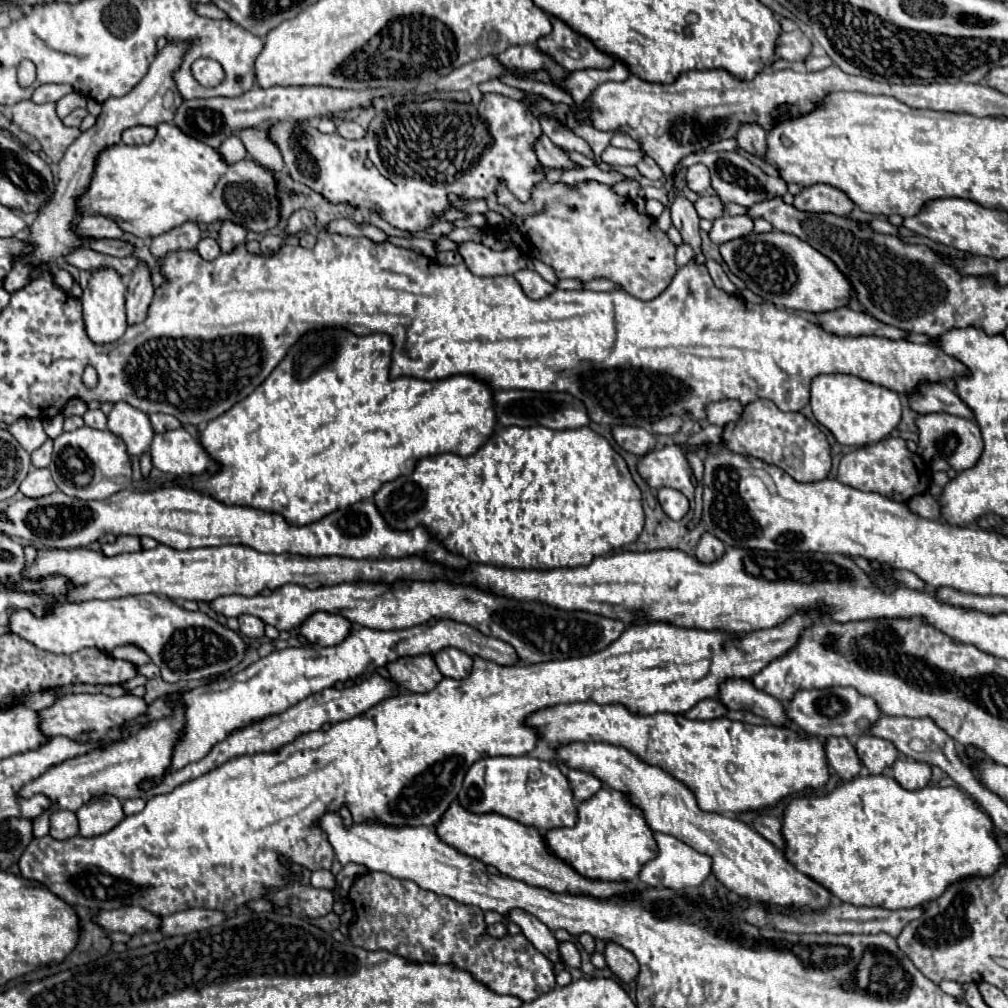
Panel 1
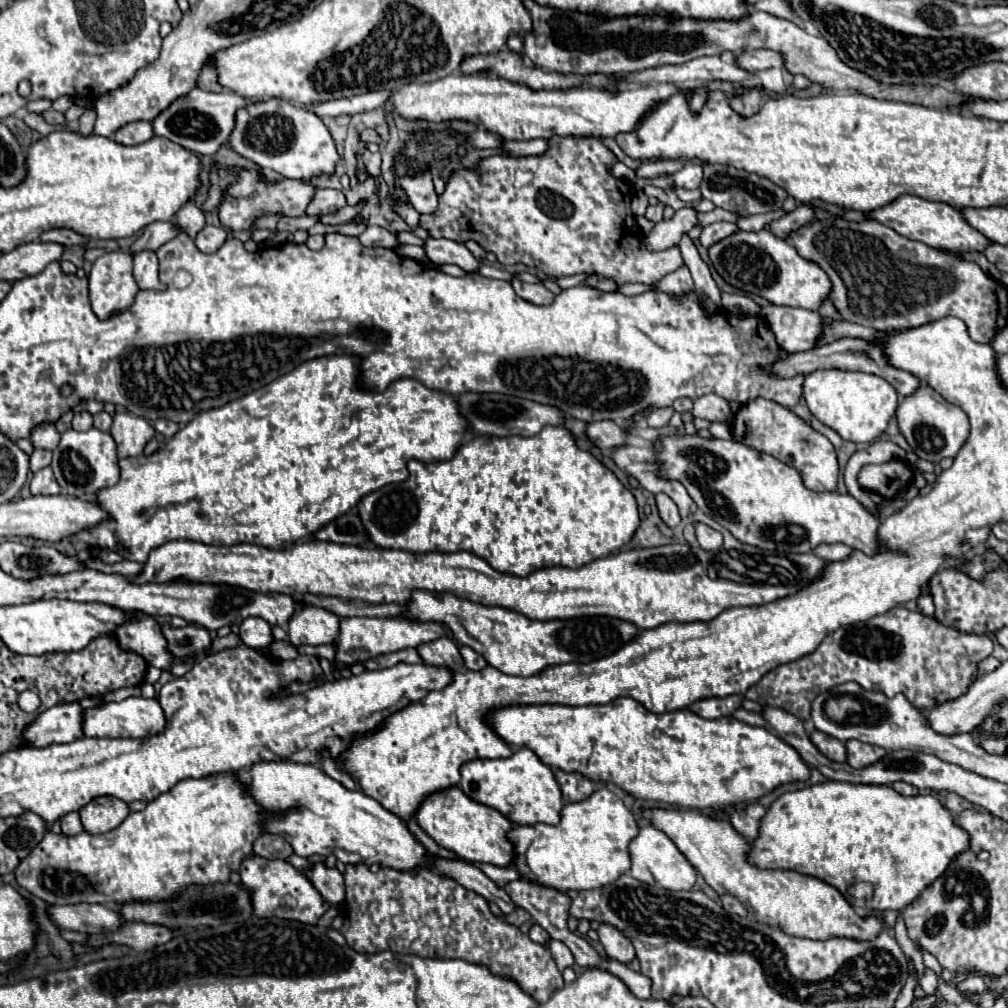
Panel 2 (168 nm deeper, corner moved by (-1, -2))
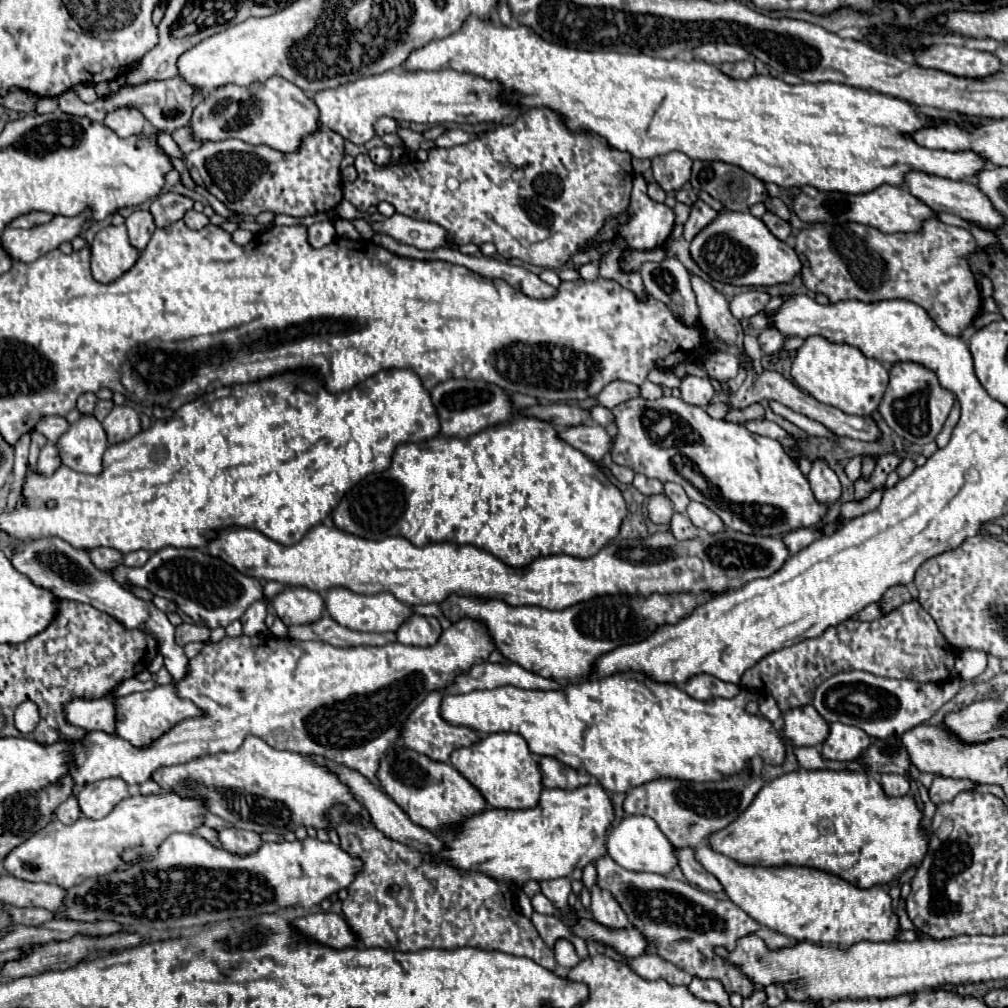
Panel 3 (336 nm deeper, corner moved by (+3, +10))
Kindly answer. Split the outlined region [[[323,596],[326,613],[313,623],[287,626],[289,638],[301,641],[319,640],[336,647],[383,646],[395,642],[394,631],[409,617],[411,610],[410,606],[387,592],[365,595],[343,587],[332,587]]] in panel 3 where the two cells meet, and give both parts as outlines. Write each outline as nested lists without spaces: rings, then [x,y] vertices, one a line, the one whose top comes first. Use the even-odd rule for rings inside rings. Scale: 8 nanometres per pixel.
[[[332,587],[323,593],[325,610],[339,625],[353,631],[368,633],[394,632],[410,615],[411,607],[401,603],[391,593],[382,592],[374,595],[354,593],[343,587]]]
[[[324,613],[313,623],[287,626],[287,636],[301,641],[319,640],[336,647],[383,646],[396,640],[394,632],[368,633],[347,629],[333,620],[328,613]]]

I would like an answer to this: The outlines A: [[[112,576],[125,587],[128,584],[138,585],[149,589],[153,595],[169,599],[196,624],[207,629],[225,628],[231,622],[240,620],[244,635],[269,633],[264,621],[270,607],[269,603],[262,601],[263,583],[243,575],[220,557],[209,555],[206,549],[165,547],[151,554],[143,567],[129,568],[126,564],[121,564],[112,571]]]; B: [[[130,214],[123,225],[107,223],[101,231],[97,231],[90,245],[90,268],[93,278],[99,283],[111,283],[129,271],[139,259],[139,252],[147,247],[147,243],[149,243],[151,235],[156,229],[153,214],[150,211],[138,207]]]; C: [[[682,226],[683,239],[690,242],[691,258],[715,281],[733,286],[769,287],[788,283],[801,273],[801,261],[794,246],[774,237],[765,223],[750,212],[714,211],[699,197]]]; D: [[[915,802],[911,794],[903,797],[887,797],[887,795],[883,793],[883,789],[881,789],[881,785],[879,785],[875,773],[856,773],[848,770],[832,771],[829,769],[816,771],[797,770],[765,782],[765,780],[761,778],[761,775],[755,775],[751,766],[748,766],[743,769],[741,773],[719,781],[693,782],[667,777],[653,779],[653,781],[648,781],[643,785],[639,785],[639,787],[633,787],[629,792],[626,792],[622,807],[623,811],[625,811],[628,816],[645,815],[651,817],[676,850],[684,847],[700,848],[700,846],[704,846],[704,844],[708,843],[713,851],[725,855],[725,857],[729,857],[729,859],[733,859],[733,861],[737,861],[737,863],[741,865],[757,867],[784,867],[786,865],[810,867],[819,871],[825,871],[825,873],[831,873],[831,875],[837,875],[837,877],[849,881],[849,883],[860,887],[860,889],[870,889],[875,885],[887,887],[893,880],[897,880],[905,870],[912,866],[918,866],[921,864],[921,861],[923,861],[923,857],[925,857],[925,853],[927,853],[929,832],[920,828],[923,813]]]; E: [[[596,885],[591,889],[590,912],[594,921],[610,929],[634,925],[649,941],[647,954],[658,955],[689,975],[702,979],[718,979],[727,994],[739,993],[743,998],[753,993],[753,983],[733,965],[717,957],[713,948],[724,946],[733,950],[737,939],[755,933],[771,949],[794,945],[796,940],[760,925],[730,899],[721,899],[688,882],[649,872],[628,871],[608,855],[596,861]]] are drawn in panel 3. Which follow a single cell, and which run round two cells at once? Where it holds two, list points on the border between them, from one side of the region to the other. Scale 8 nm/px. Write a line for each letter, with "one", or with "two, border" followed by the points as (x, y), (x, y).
A: two, border (261, 600), (255, 600), (242, 613), (240, 620)
B: two, border (124, 224), (128, 240), (139, 251)
C: two, border (718, 212), (704, 227), (689, 241)
D: two, border (765, 782), (750, 803), (733, 820), (713, 832), (707, 838), (707, 842)
E: two, border (596, 885), (601, 886), (612, 894), (630, 924)

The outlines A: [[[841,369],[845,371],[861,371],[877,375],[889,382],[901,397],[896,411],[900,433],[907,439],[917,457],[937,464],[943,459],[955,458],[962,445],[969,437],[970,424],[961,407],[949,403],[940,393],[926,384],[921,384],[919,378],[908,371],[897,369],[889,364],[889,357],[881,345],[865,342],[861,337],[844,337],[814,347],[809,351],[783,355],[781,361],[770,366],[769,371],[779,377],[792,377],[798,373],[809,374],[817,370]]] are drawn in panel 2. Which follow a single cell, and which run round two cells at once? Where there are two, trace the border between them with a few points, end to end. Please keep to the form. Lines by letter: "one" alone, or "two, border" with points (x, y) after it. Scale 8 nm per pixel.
A: two, border (922, 385), (919, 385), (908, 396), (901, 398)

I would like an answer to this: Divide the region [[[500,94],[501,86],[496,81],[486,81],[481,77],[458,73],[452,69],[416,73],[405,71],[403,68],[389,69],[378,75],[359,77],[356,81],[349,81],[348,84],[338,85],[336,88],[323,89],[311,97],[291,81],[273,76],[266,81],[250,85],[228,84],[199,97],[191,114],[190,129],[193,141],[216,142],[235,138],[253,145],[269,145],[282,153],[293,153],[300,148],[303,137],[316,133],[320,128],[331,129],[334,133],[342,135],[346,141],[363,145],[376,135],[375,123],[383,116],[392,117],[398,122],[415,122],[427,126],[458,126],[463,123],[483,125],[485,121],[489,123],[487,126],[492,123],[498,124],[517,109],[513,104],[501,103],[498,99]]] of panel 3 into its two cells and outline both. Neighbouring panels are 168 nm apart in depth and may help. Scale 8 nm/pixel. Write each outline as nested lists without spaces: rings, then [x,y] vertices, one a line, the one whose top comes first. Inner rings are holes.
[[[403,68],[389,69],[378,75],[359,77],[356,81],[323,89],[311,98],[319,111],[320,128],[331,129],[342,135],[346,141],[363,145],[376,135],[375,123],[383,116],[398,122],[415,122],[427,126],[459,124],[498,124],[507,118],[516,106],[501,103],[498,96],[501,86],[496,81],[486,81],[468,73],[452,69],[443,71],[419,71],[416,73]]]
[[[273,76],[250,85],[228,84],[195,101],[190,119],[193,141],[216,142],[235,138],[253,145],[265,144],[282,153],[300,148],[301,139],[320,130],[319,111],[312,98],[297,85]]]

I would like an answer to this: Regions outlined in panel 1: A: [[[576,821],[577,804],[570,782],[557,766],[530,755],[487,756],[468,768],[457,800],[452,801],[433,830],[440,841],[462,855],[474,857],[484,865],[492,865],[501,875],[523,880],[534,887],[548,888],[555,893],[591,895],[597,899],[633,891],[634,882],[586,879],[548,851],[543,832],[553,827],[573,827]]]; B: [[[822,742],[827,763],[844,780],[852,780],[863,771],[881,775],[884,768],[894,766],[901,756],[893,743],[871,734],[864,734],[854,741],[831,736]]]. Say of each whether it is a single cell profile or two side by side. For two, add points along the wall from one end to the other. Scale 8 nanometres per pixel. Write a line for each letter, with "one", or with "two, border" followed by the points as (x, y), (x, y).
A: two, border (456, 800), (473, 812), (497, 812), (523, 824), (534, 826), (542, 832)
B: two, border (853, 741), (853, 747), (864, 770)

